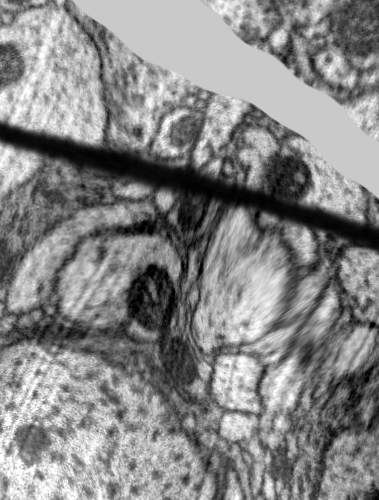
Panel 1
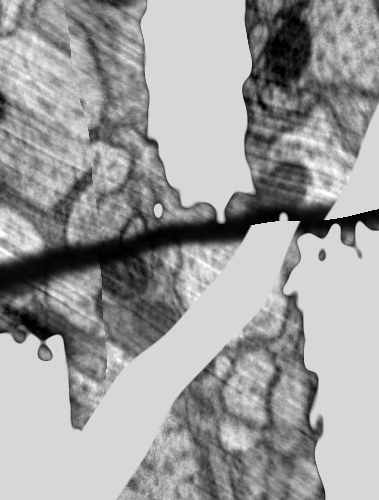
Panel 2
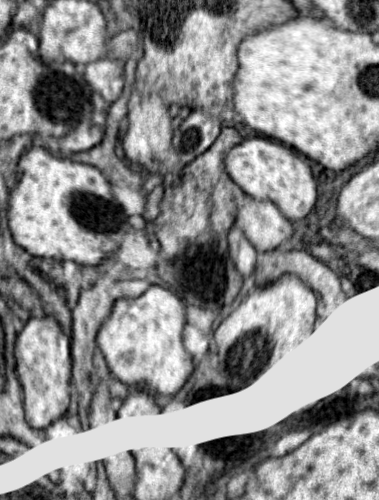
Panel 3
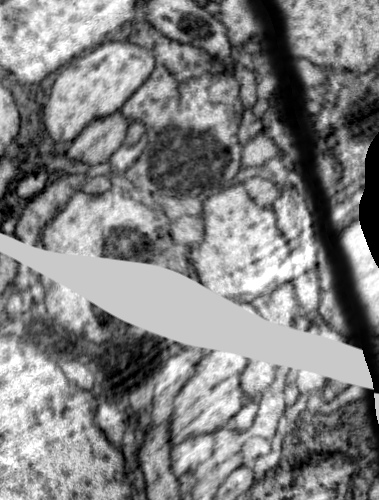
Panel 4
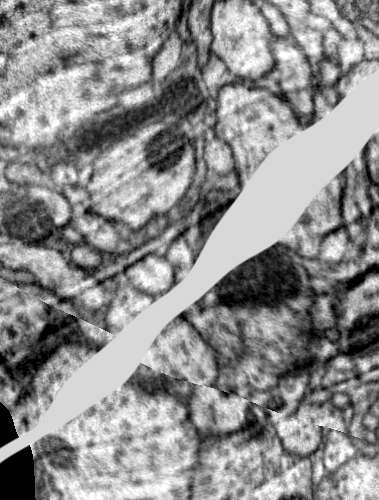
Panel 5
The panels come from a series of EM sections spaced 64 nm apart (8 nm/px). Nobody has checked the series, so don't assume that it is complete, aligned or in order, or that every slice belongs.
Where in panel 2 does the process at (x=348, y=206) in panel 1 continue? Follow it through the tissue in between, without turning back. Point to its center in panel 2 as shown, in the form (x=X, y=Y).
(x=314, y=191)

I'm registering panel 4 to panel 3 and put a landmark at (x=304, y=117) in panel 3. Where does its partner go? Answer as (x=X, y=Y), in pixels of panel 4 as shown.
(x=62, y=26)

